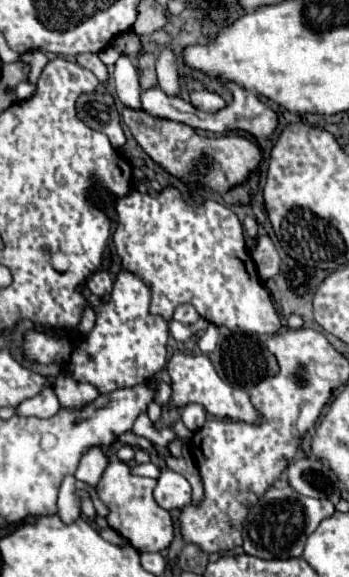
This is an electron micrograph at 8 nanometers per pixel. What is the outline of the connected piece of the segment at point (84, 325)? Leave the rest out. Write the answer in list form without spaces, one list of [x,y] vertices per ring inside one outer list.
[[[85,307],[83,309],[83,315],[81,315],[81,321],[79,321],[79,333],[81,335],[87,335],[91,329],[93,329],[93,323],[95,323],[95,313],[91,307]]]

